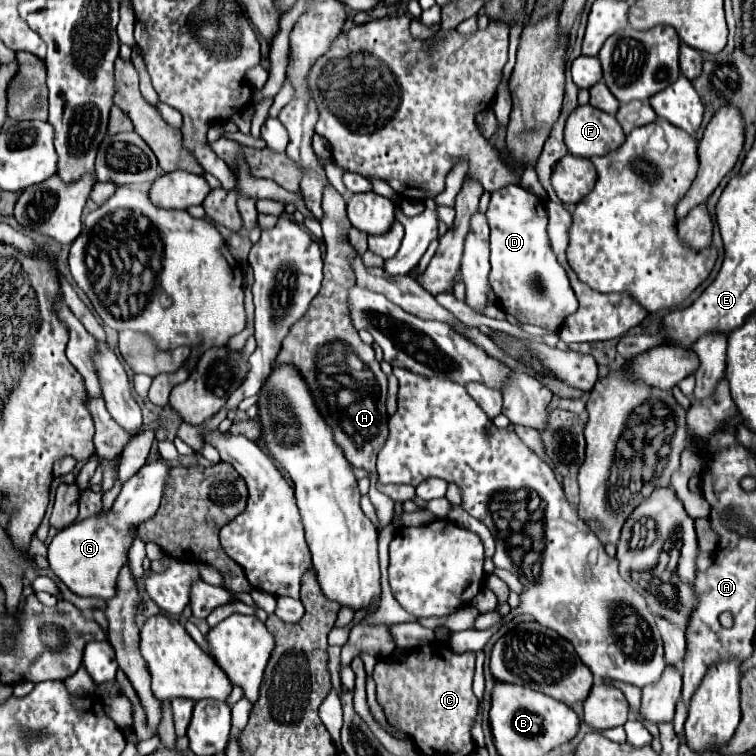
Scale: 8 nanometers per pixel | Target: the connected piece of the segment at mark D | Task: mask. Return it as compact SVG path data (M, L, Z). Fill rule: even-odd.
M505 186L491 192L487 218L491 228L489 284L499 298L499 306L523 324L535 324L549 332L559 328L579 304L565 268L549 248L545 202L521 186Z

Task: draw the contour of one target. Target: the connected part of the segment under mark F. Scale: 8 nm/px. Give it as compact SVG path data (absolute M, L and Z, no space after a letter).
M577 106L565 124L565 144L573 156L605 156L625 142L615 116L593 106Z

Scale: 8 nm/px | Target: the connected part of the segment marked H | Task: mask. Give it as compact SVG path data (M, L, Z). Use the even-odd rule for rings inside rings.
M327 188L323 208L323 240L327 244L323 284L319 294L313 298L309 312L297 324L293 324L289 336L283 340L275 364L293 364L299 370L313 394L317 410L325 416L325 422L333 432L333 440L337 442L337 446L341 446L349 464L353 464L355 468L363 468L369 472L369 476L373 476L377 452L387 440L387 376L375 360L373 346L365 344L353 328L349 312L347 296L349 290L355 286L355 276L347 262L347 258L353 256L353 248L349 248L345 240L345 228L351 226L345 214L345 200L333 188ZM337 346L341 348L339 352L345 354L341 360L335 362L333 352L337 352ZM355 358L361 362L359 366L351 362Z

